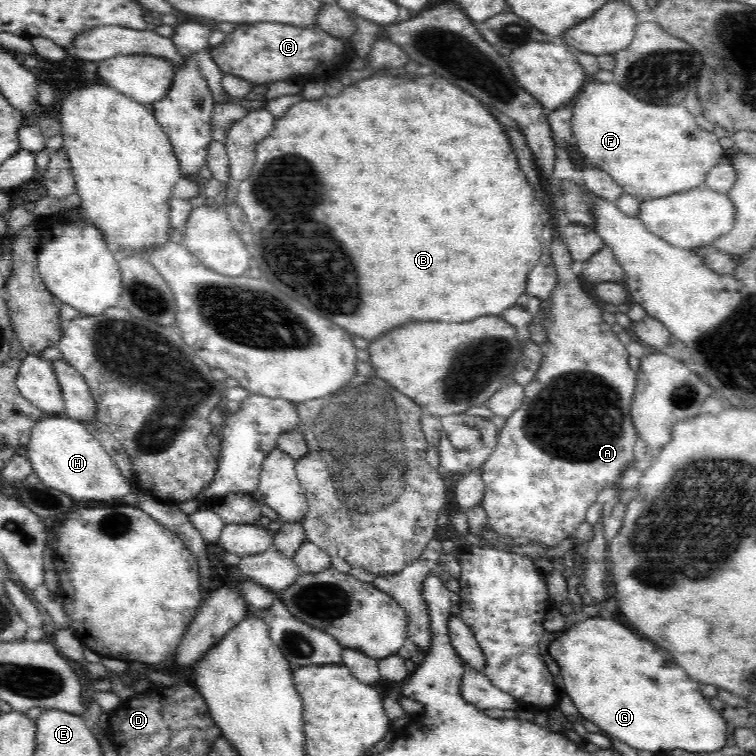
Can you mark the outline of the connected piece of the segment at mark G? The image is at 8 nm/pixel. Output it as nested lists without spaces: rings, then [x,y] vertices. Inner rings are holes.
[[[588,618],[574,628],[560,634],[550,646],[550,656],[558,662],[564,686],[568,696],[578,708],[578,714],[586,720],[594,722],[604,734],[618,738],[630,744],[636,750],[649,751],[653,754],[662,754],[671,749],[681,749],[692,753],[715,753],[727,746],[728,736],[731,735],[724,718],[710,704],[700,692],[690,692],[692,680],[684,672],[684,686],[680,684],[666,684],[678,670],[670,670],[662,656],[658,654],[656,646],[638,638],[630,628],[622,626],[616,620],[604,618]],[[654,674],[662,674],[664,678],[654,678]],[[638,682],[646,686],[636,686]],[[654,682],[664,682],[662,688],[672,688],[678,700],[672,706],[650,706],[646,704],[648,688],[658,688]]]

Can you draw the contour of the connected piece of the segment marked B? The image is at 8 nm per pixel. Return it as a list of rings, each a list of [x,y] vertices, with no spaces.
[[[378,74],[344,88],[344,92],[334,98],[324,96],[320,100],[301,100],[292,105],[282,118],[275,120],[274,128],[257,146],[255,163],[248,178],[238,184],[235,203],[248,216],[252,231],[256,228],[260,250],[264,250],[264,262],[258,262],[258,268],[266,276],[272,276],[272,282],[276,282],[278,290],[288,298],[300,302],[308,310],[316,310],[316,314],[328,318],[332,324],[347,330],[352,336],[360,336],[371,342],[380,334],[414,320],[468,322],[478,316],[500,315],[502,310],[518,305],[520,295],[527,292],[528,274],[548,245],[550,216],[546,215],[546,207],[526,175],[520,172],[517,156],[510,148],[504,128],[474,96],[466,94],[458,86],[442,78],[436,80],[438,84],[430,82],[430,78],[406,82],[396,76]]]

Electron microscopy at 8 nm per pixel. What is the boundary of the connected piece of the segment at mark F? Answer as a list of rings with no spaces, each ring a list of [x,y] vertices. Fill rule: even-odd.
[[[593,80],[578,92],[571,102],[572,138],[576,150],[584,156],[586,164],[597,166],[607,172],[626,194],[632,194],[642,201],[653,198],[664,198],[670,194],[678,194],[684,190],[692,190],[704,185],[706,174],[720,160],[727,157],[727,152],[718,143],[719,138],[704,122],[697,120],[684,106],[652,106],[634,96],[630,96],[624,88],[614,81],[604,83]]]

